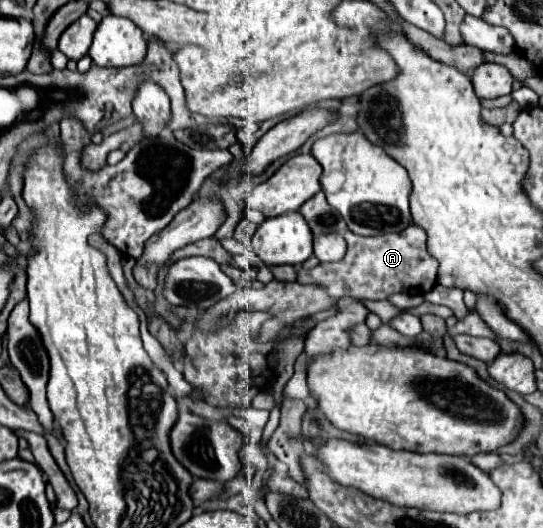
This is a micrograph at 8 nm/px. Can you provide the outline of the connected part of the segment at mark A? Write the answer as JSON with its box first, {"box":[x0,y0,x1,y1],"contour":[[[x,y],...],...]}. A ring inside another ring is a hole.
{"box":[297,225,437,299],"contour":[[[409,225],[401,233],[387,233],[377,237],[361,237],[351,231],[345,233],[347,253],[341,261],[319,263],[313,269],[297,269],[299,283],[319,283],[339,299],[343,295],[355,299],[389,299],[395,293],[425,295],[437,285],[437,263],[427,253],[427,235],[421,227]]]}

